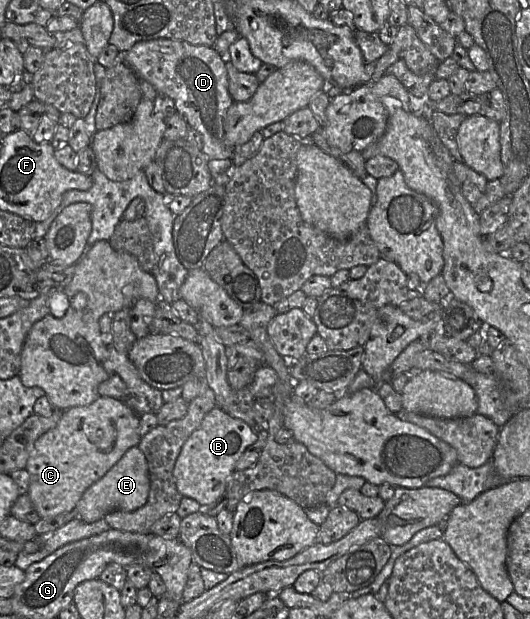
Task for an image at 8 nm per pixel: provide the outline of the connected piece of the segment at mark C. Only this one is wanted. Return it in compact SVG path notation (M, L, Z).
M98 397L87 406L65 410L57 425L40 436L28 458L25 469L30 475L27 494L41 519L72 511L84 492L101 479L133 446L141 441L140 415L112 397Z

